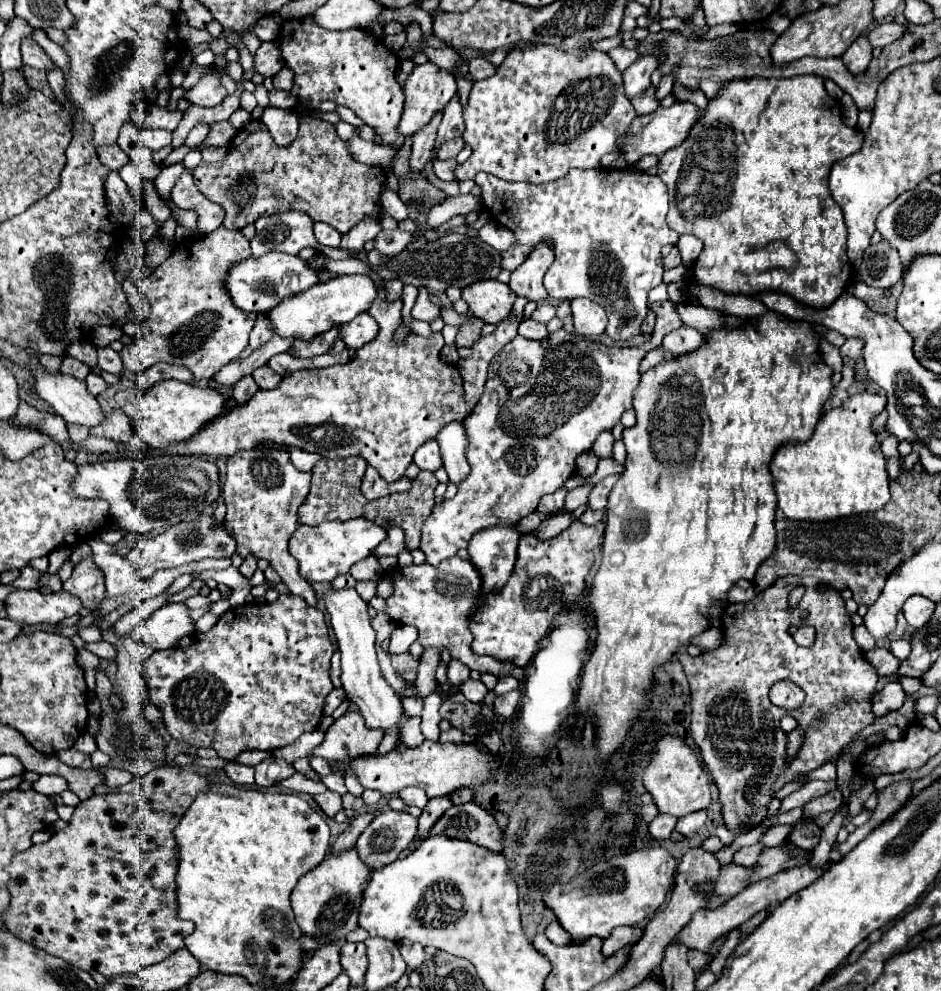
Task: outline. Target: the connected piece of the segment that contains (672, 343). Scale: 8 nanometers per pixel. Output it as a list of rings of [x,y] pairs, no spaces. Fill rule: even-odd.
[[[680,326],[680,328],[672,330],[672,332],[668,332],[664,336],[664,342],[662,342],[664,350],[668,354],[672,354],[672,356],[692,352],[692,350],[700,348],[702,344],[704,344],[704,336],[698,330],[690,328],[690,326]]]

